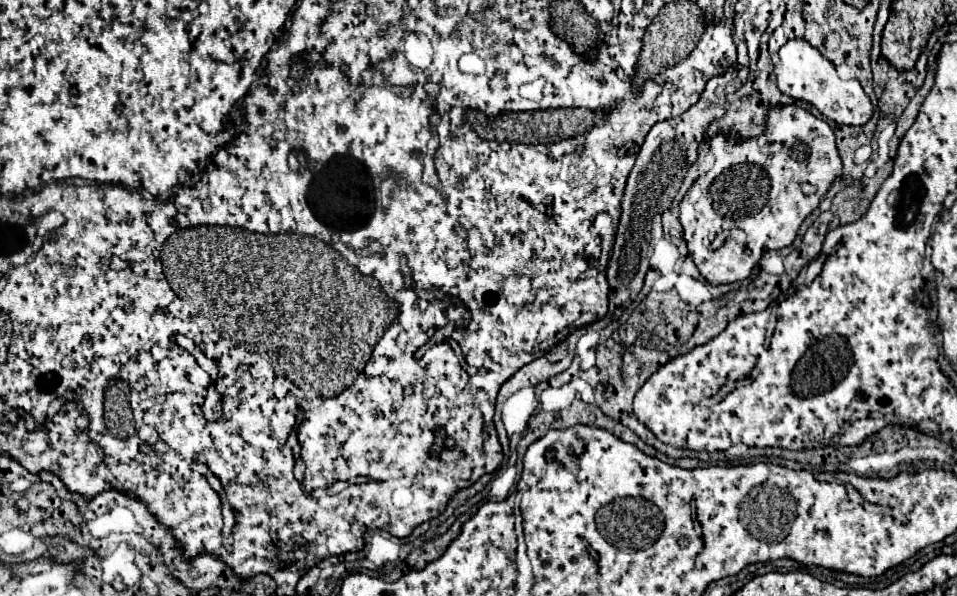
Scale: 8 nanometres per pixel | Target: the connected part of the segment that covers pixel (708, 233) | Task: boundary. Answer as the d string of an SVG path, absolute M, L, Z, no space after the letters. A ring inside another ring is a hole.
M790 104L774 106L774 110L766 114L766 130L758 138L734 142L726 138L724 132L718 132L710 140L710 152L716 156L716 162L704 176L696 178L682 198L680 224L700 274L712 286L720 286L748 278L764 252L792 244L804 218L818 208L820 198L828 192L834 178L842 176L842 160L834 142L834 130L828 122ZM802 184L810 184L814 190L804 192Z

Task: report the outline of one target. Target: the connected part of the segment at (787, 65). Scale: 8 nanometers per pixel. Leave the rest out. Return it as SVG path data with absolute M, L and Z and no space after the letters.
M788 40L780 48L778 54L780 54L780 60L778 60L774 72L778 76L778 88L782 90L782 94L812 104L814 108L818 108L818 112L822 116L826 116L838 124L862 126L870 120L874 108L872 108L870 98L862 90L860 82L858 80L840 80L832 62L828 58L824 58L818 48L810 46L810 42Z

